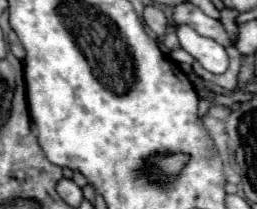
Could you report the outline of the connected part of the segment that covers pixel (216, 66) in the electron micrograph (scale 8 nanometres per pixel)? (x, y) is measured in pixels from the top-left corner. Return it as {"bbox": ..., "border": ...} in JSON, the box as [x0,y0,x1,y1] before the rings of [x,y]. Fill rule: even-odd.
{"bbox":[177,26,229,74],"border":[[[179,26],[177,36],[181,42],[181,48],[187,50],[207,72],[223,74],[227,70],[229,66],[227,52],[213,38],[197,34],[191,26]]]}

